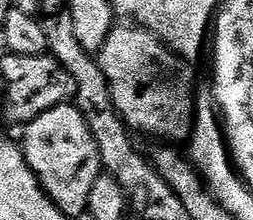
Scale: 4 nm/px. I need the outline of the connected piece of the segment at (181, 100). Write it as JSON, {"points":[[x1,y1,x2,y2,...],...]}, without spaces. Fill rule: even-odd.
{"points":[[122,25,112,27,109,37,105,41,105,45,97,52,99,68,105,73,105,77,107,78,107,82,111,88,111,100,115,102,115,110,118,111,119,114,123,116,124,120,127,121,132,121,131,119,144,119,144,121,147,122,148,125,151,126,161,138,165,139,163,141,171,141,167,139,186,140,188,136,190,136,193,126,193,112,195,109,197,95,194,90,191,92,191,79,186,75,185,72,183,72,184,64,181,62,179,56,176,55,175,52,167,46,167,44,161,42,161,40,158,39,158,37,155,36,155,34,153,34,151,31,147,31,144,29,144,27,140,27,138,25,123,26,127,27,122,27]]}

